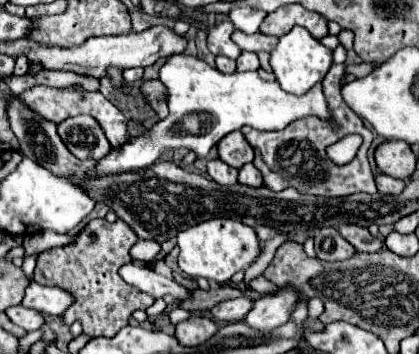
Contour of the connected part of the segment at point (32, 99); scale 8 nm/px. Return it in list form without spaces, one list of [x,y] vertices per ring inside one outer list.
[[[33,86],[29,90],[25,90],[19,96],[27,106],[31,106],[35,112],[39,112],[41,116],[45,116],[47,120],[59,124],[69,116],[79,116],[79,114],[91,114],[93,118],[97,118],[97,122],[101,124],[107,140],[111,142],[111,146],[121,146],[127,142],[129,134],[127,134],[127,124],[125,124],[125,116],[123,112],[113,106],[101,92],[87,92],[83,88],[65,88],[65,90],[57,90],[57,88],[47,88],[47,86]]]

